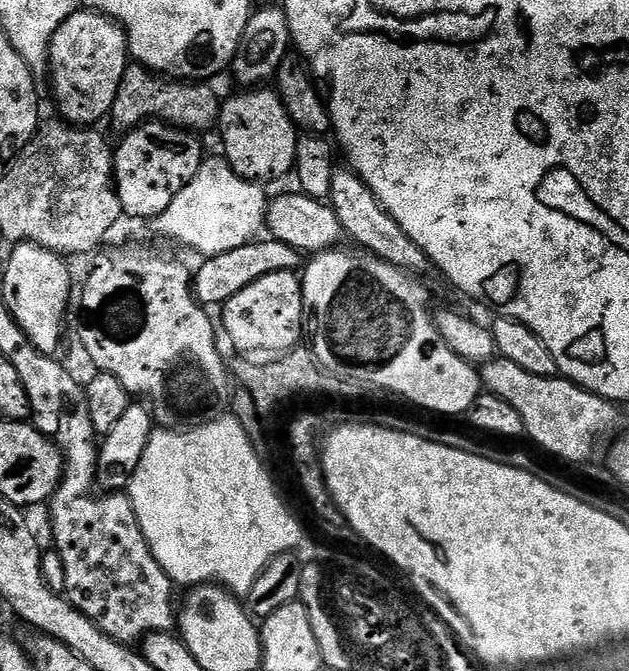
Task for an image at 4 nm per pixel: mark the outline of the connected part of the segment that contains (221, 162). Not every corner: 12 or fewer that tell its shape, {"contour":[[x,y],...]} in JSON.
{"contour":[[223,158],[205,159],[156,217],[204,258],[265,227],[270,196]]}

